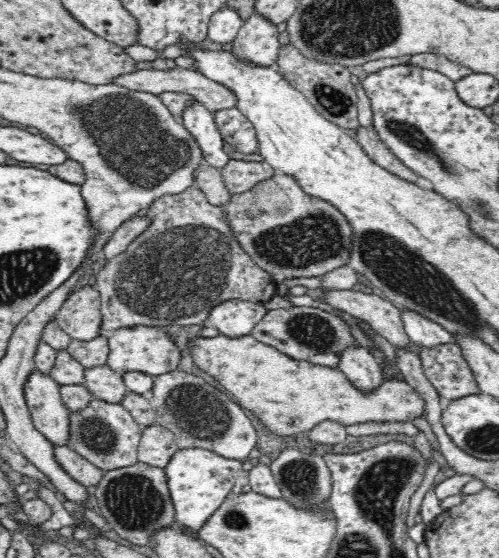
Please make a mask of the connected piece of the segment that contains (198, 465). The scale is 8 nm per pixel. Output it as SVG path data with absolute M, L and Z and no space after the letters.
M202 447L178 449L163 468L167 477L169 495L175 508L175 521L180 527L195 535L199 527L213 515L213 511L231 494L236 477L242 470L242 460L227 459Z

